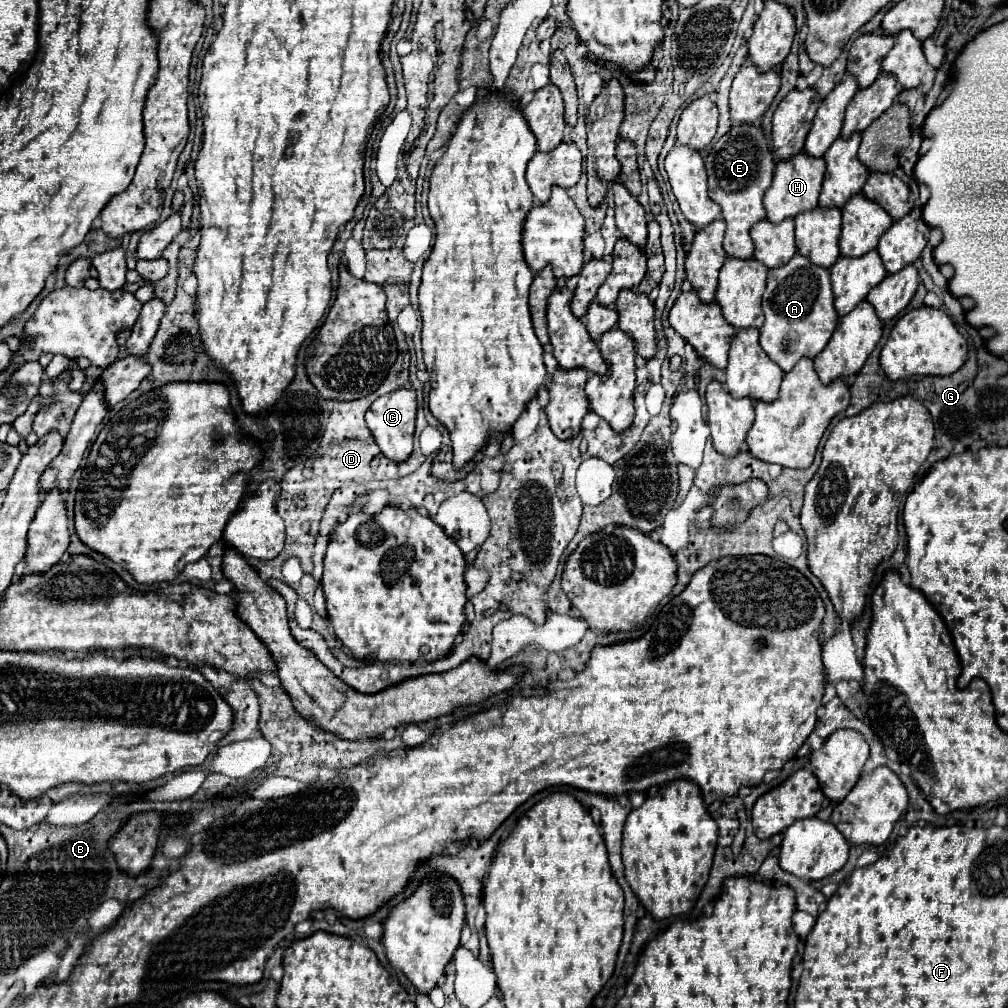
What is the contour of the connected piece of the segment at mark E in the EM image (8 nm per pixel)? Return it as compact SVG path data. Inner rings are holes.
M734 124L710 150L706 158L710 198L722 208L722 216L728 224L724 236L724 250L728 256L750 258L754 244L750 238L750 226L764 218L764 194L772 184L774 160L768 138L758 124Z

